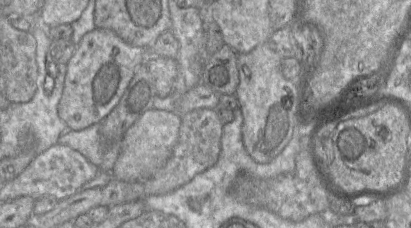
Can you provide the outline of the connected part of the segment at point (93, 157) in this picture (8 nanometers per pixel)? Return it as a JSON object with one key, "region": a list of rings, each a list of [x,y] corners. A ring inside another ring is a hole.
{"region":[[[99,124],[85,129],[63,132],[58,143],[67,145],[99,167],[101,172],[111,172],[120,152],[120,143],[108,143],[99,132]]]}

